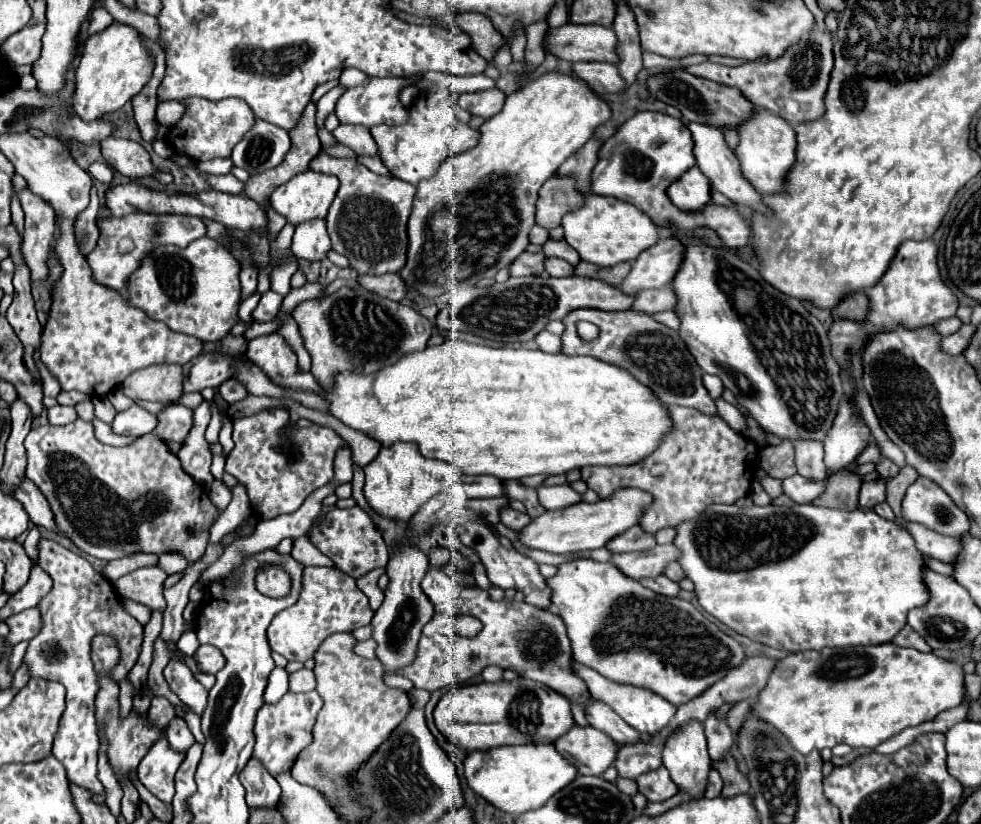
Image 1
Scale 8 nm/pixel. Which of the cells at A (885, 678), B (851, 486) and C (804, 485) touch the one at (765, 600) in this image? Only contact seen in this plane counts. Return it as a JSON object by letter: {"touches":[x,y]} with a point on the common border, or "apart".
{"A":{"touches":[838,646]},"B":{"touches":[833,508]},"C":{"touches":[803,503]}}

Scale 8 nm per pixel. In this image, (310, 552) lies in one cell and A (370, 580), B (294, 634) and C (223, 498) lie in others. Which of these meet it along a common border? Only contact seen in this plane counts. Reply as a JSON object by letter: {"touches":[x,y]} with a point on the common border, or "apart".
{"A":"apart","B":{"touches":[320,566]},"C":"apart"}

